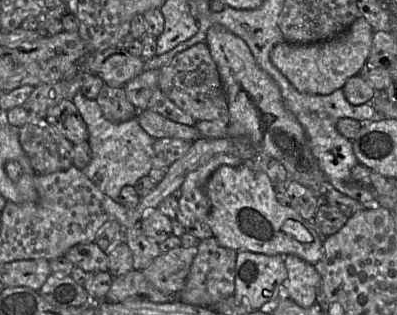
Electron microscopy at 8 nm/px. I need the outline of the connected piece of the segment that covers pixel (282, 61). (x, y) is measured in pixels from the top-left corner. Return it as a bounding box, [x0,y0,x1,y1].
[270,17,374,95]

